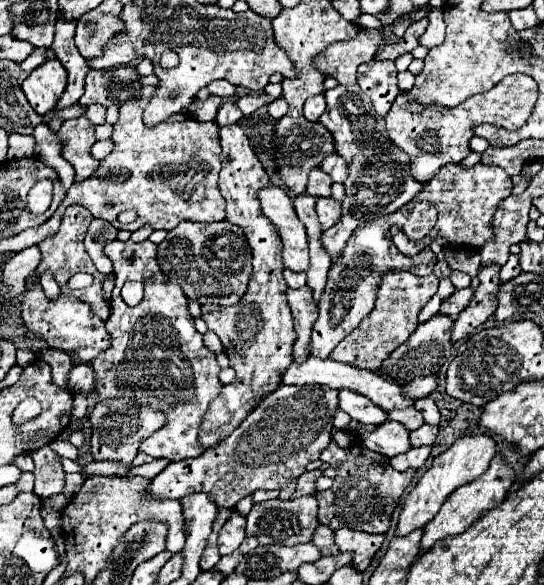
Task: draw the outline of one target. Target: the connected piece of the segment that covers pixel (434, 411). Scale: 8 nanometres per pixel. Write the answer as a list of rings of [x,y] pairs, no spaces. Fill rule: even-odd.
[[[426,397],[426,399],[416,399],[414,409],[422,413],[424,423],[430,423],[430,425],[438,425],[438,423],[440,423],[440,411],[438,411],[436,403],[434,403],[430,397]]]

